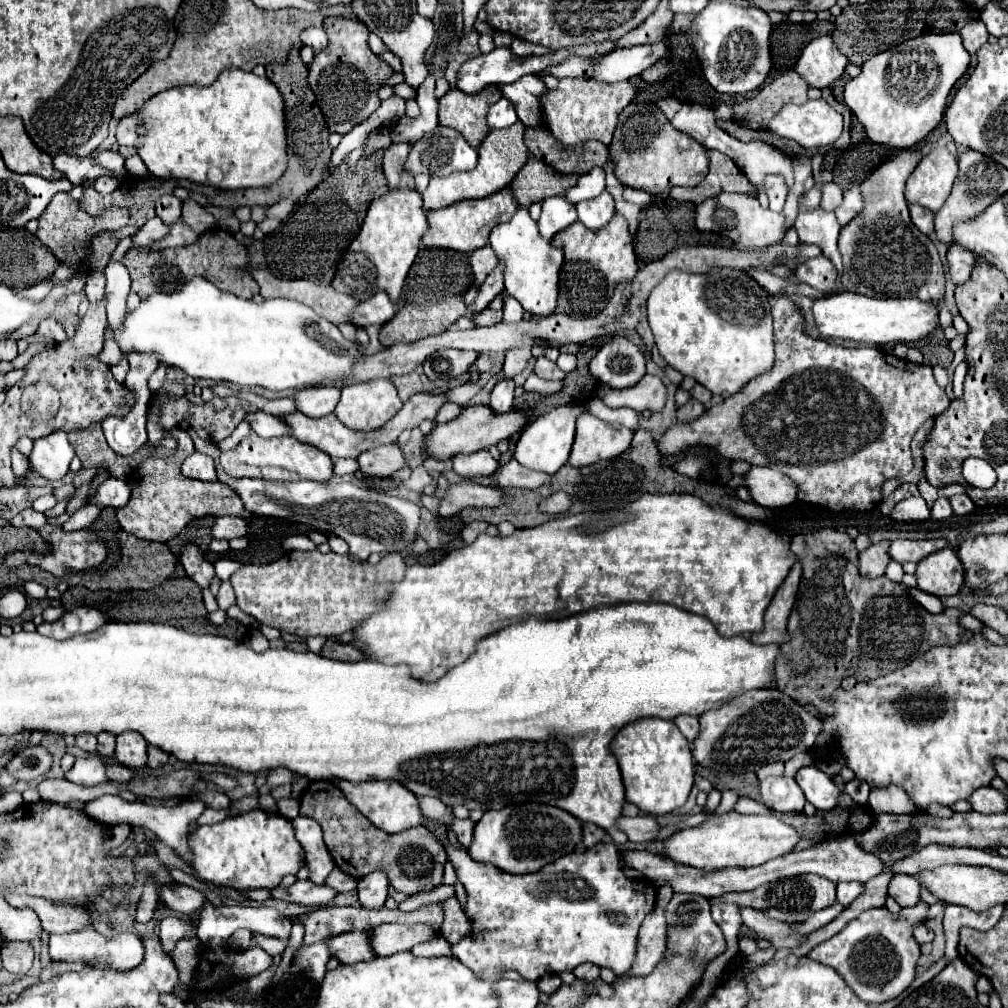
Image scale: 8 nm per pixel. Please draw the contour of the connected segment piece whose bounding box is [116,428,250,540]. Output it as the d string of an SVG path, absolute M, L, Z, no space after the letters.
M172 428L170 434L178 442L178 448L174 450L174 454L164 460L146 458L140 464L140 468L132 476L128 476L128 486L132 488L132 496L124 508L116 510L120 526L128 534L134 534L136 538L142 538L142 540L168 540L176 536L180 528L194 518L202 518L202 516L248 518L250 512L244 510L240 498L226 484L190 480L180 474L180 466L186 460L186 456L194 452L194 444L188 432L182 428Z

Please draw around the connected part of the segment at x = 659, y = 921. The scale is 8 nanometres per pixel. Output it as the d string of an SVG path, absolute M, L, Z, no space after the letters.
M654 908L652 914L642 922L638 934L638 956L628 974L646 976L654 970L654 966L664 958L668 950L668 934L666 934L666 916L664 908Z

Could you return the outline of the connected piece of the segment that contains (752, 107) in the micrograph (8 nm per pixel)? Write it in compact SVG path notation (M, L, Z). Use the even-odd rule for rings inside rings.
M790 70L760 88L754 98L734 104L734 122L750 130L766 130L766 120L778 114L784 104L804 104L808 100L806 92L806 80Z

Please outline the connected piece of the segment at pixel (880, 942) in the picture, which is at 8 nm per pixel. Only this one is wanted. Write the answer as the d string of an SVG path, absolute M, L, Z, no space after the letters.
M918 902L914 908L904 908L900 916L888 912L886 908L870 908L848 922L844 930L818 944L808 956L820 964L834 968L860 1000L868 1004L894 1000L914 980L920 946L912 936L912 926L926 920L926 908L926 902Z

